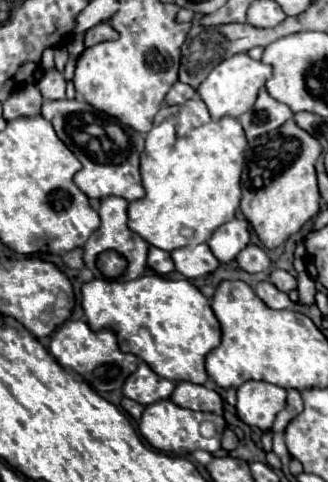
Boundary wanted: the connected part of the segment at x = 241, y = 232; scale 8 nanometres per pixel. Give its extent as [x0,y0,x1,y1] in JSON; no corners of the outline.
[208,218,250,262]

